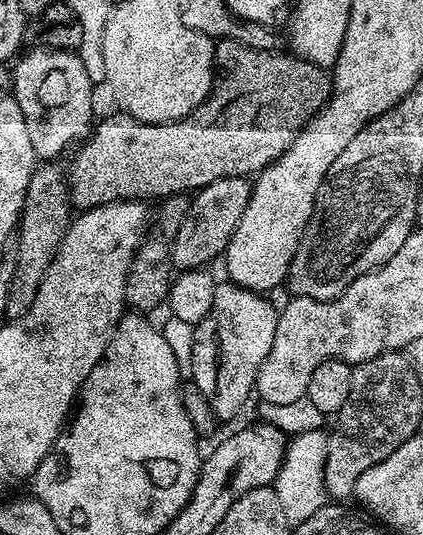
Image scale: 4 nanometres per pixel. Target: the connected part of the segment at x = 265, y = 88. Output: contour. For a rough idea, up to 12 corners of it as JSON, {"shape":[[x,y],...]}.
{"shape":[[233,39],[184,119],[95,124],[73,208],[255,176],[332,95],[295,53]]}

